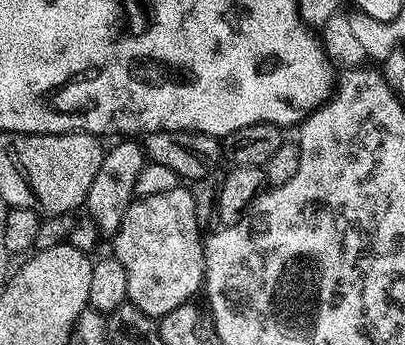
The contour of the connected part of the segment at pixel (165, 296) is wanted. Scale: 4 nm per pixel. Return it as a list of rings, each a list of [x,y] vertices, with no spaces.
[[[180,185],[173,188],[169,193],[157,193],[153,197],[139,197],[136,198],[129,205],[129,209],[125,209],[125,217],[121,217],[121,225],[115,230],[113,242],[115,242],[115,251],[113,257],[117,261],[121,261],[121,265],[125,265],[125,273],[129,277],[129,289],[127,290],[127,297],[129,302],[137,309],[141,309],[141,313],[150,315],[152,317],[162,317],[165,313],[173,313],[173,309],[177,309],[177,305],[185,305],[192,302],[196,297],[195,294],[200,294],[201,288],[204,286],[203,282],[203,245],[205,242],[204,236],[201,234],[201,224],[197,221],[197,209],[193,209],[193,197],[190,190],[186,186]]]

